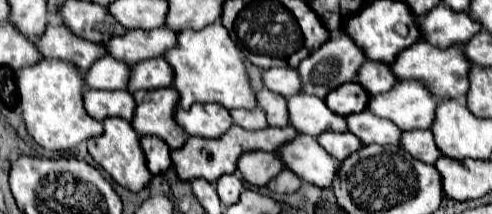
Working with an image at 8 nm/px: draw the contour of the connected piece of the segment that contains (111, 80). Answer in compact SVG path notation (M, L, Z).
M109 56L99 58L91 70L85 72L85 84L95 90L127 90L129 66L121 60L111 60Z

